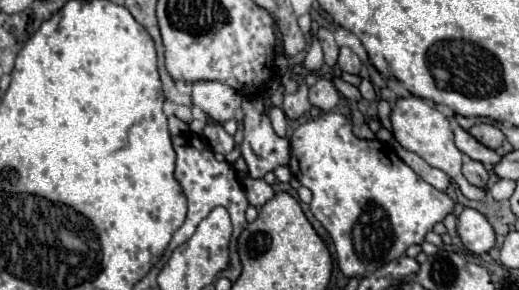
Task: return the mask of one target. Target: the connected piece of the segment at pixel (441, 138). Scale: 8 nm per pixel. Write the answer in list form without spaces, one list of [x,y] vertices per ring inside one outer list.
[[[410,97],[410,99],[398,99],[396,105],[392,107],[392,129],[394,129],[394,139],[408,151],[420,155],[428,165],[444,171],[452,181],[456,181],[456,185],[460,187],[462,195],[466,199],[474,199],[474,201],[484,201],[486,199],[486,191],[472,187],[464,175],[462,175],[462,153],[458,151],[458,147],[454,145],[454,133],[450,129],[448,119],[434,107],[430,107],[424,99],[420,97]]]

